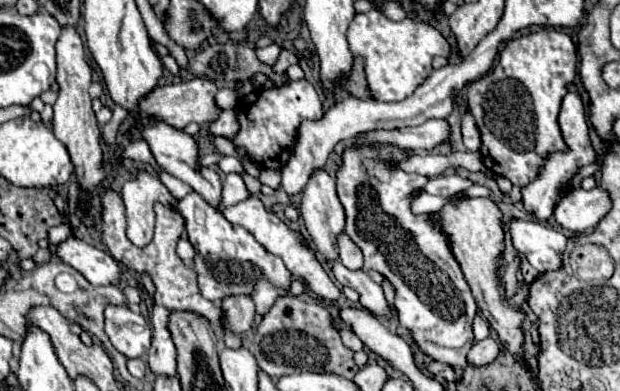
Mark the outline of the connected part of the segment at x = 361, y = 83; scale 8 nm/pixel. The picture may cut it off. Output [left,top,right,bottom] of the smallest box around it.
[344,57,372,99]

